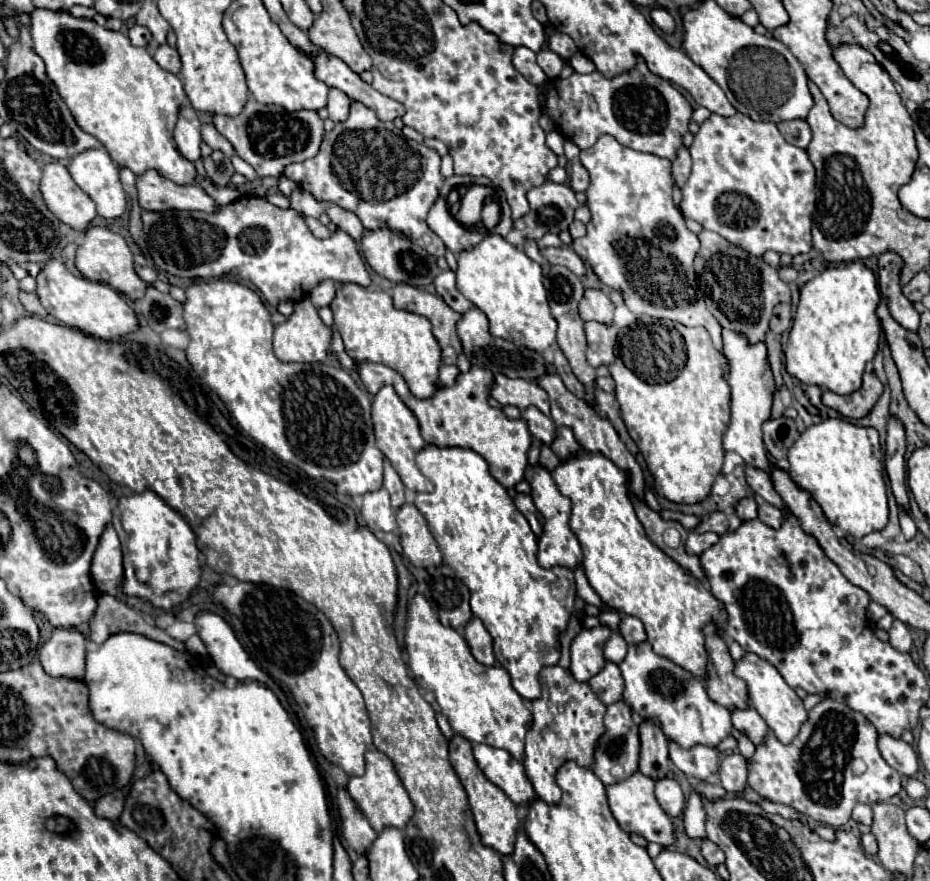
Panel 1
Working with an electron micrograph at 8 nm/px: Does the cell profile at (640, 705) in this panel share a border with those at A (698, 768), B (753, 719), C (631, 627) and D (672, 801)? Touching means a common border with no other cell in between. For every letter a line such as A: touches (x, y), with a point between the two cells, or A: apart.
A: touches (691, 746)
B: touches (731, 720)
C: touches (638, 643)
D: apart

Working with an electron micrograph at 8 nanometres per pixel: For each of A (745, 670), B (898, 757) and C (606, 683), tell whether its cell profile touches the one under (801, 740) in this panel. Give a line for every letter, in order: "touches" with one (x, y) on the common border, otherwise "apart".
A: touches (795, 736)
B: touches (885, 759)
C: apart

